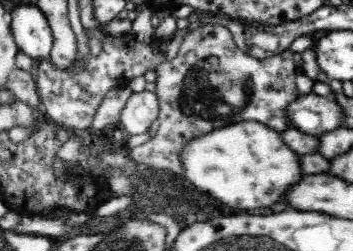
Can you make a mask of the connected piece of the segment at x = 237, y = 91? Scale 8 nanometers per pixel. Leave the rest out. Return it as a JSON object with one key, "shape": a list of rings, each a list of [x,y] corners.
{"shape":[[[203,24],[201,28],[189,31],[181,42],[177,56],[170,62],[161,64],[156,71],[156,93],[161,101],[159,131],[147,143],[125,149],[125,152],[130,160],[144,163],[157,172],[169,172],[176,176],[181,172],[180,150],[184,142],[242,121],[257,122],[277,133],[283,132],[291,128],[284,108],[290,100],[301,95],[295,86],[295,76],[300,69],[296,67],[291,51],[284,51],[281,55],[277,54],[267,59],[252,58],[236,46],[230,30],[219,24]]]}

